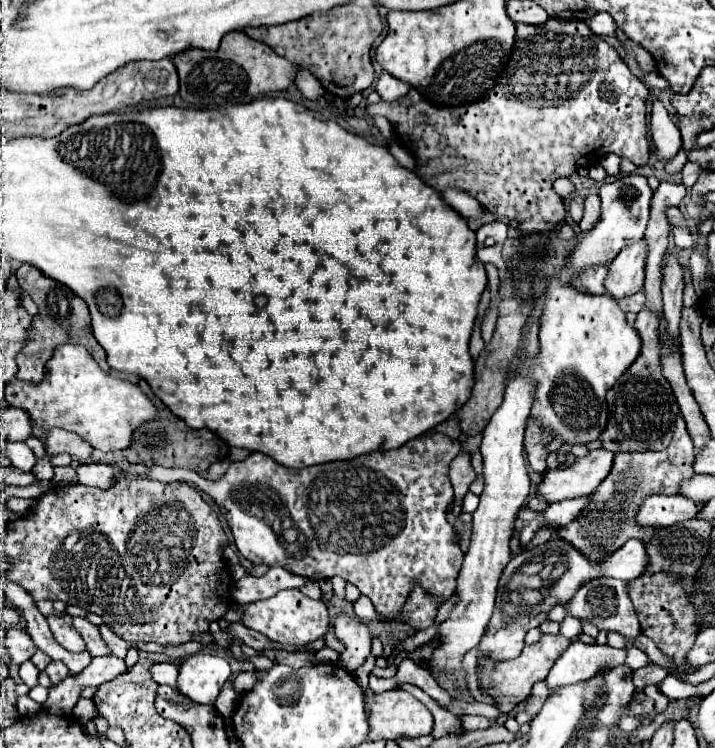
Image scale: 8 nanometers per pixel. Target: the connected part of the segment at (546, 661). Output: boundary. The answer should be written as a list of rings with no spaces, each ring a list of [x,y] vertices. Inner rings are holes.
[[[543,634],[541,636],[541,642],[535,644],[535,646],[525,646],[523,652],[515,658],[515,660],[507,660],[507,662],[497,662],[497,666],[493,668],[493,686],[489,690],[483,690],[483,694],[491,696],[495,700],[495,706],[503,712],[503,714],[509,714],[517,704],[525,702],[529,696],[531,696],[531,688],[535,682],[539,680],[545,680],[551,666],[555,664],[555,660],[559,658],[559,654],[571,644],[569,638],[563,638],[561,634],[559,636],[549,636],[549,634]]]

